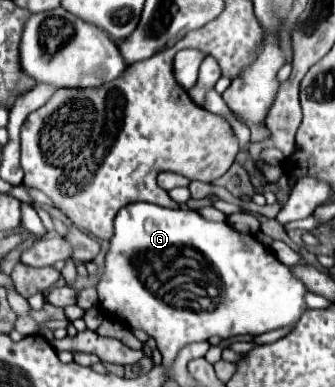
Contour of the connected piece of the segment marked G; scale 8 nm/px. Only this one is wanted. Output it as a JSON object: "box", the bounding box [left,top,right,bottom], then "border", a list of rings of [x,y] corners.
{"box":[98,203,306,369],"border":[[[130,203],[118,211],[106,267],[98,283],[100,309],[108,317],[144,329],[154,337],[166,369],[172,367],[176,353],[188,343],[208,341],[212,335],[228,339],[296,325],[304,313],[304,295],[306,287],[252,235],[238,233],[226,221],[206,221],[192,209],[166,209],[150,203]]]}

